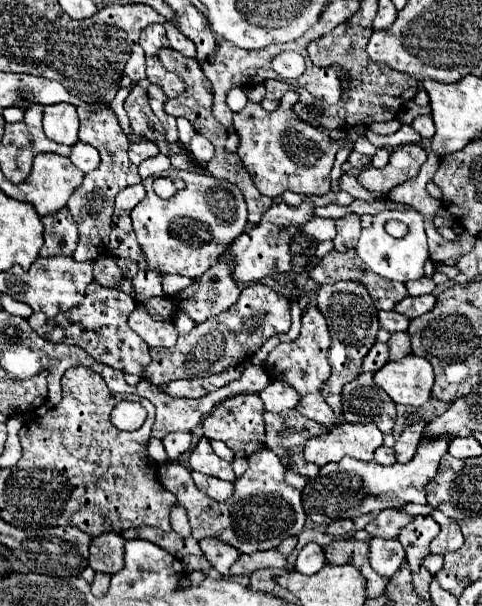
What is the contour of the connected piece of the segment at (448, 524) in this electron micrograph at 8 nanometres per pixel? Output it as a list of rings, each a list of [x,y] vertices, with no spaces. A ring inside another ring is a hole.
[[[433,509],[431,517],[441,527],[441,533],[431,541],[431,553],[445,555],[445,553],[451,553],[457,549],[461,549],[464,543],[464,537],[461,535],[461,531],[459,531],[459,525],[451,517],[443,515],[437,509]]]

